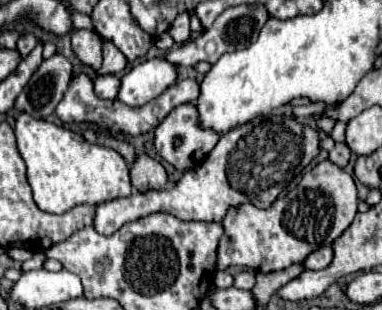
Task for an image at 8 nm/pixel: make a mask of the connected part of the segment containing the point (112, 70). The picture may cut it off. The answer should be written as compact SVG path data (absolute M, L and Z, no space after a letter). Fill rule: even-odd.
M109 42L103 44L103 66L99 68L99 76L105 76L105 74L121 74L127 66L127 60L125 56Z

